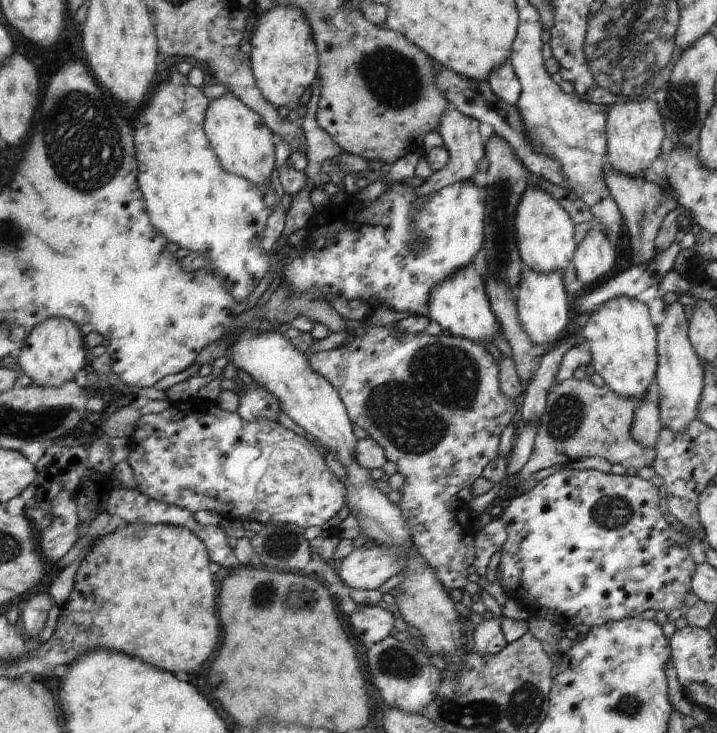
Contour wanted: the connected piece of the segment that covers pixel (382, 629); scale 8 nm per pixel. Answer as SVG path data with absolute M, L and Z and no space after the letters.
M359 605L360 610L348 617L366 646L378 644L394 634L398 623L394 613L378 605Z

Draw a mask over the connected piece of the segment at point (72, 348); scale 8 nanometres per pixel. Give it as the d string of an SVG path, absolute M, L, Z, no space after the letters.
M48 318L40 326L36 326L24 345L22 356L18 357L24 374L29 375L40 386L56 388L72 382L88 366L85 336L78 324L70 318Z

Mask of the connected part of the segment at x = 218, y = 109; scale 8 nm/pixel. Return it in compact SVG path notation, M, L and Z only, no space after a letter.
M234 92L212 100L207 112L206 130L224 167L232 174L248 178L254 186L260 186L264 193L270 190L274 170L278 169L278 144L275 133L268 126L267 119L259 111L249 107Z

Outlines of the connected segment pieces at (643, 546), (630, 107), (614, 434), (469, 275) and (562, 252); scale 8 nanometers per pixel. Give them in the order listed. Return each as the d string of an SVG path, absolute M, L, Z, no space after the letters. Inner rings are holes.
M562 469L556 473L533 483L532 489L528 493L514 497L512 500L505 500L504 511L500 519L506 526L508 540L501 550L500 574L497 574L499 582L502 584L503 592L515 598L529 612L529 618L544 618L548 622L554 622L562 626L563 630L586 624L590 628L602 626L605 622L621 621L625 618L638 617L645 609L662 610L662 612L672 612L680 606L684 606L684 598L691 591L692 574L696 563L690 556L690 536L672 530L664 519L664 512L660 505L656 504L658 499L657 480L645 480L635 475L616 475L592 469Z
M652 98L633 99L627 102L615 102L606 110L607 166L614 170L643 178L644 172L660 156L662 140L666 138L664 125L658 104Z
M588 377L554 381L546 392L546 406L539 420L532 456L515 479L526 481L535 478L534 473L544 468L588 457L600 457L612 465L622 464L624 468L653 466L655 448L642 446L630 436L637 406L634 398L620 398L606 385L595 386Z
M471 264L433 290L430 318L438 322L450 334L471 339L472 342L478 341L480 345L482 342L490 344L494 336L498 336L499 319L490 310L484 284L480 282L478 272Z
M526 186L514 216L514 232L516 232L516 246L520 258L527 268L540 270L542 274L550 274L556 270L563 274L571 266L571 260L576 252L576 236L574 236L574 222L560 202L540 186Z

